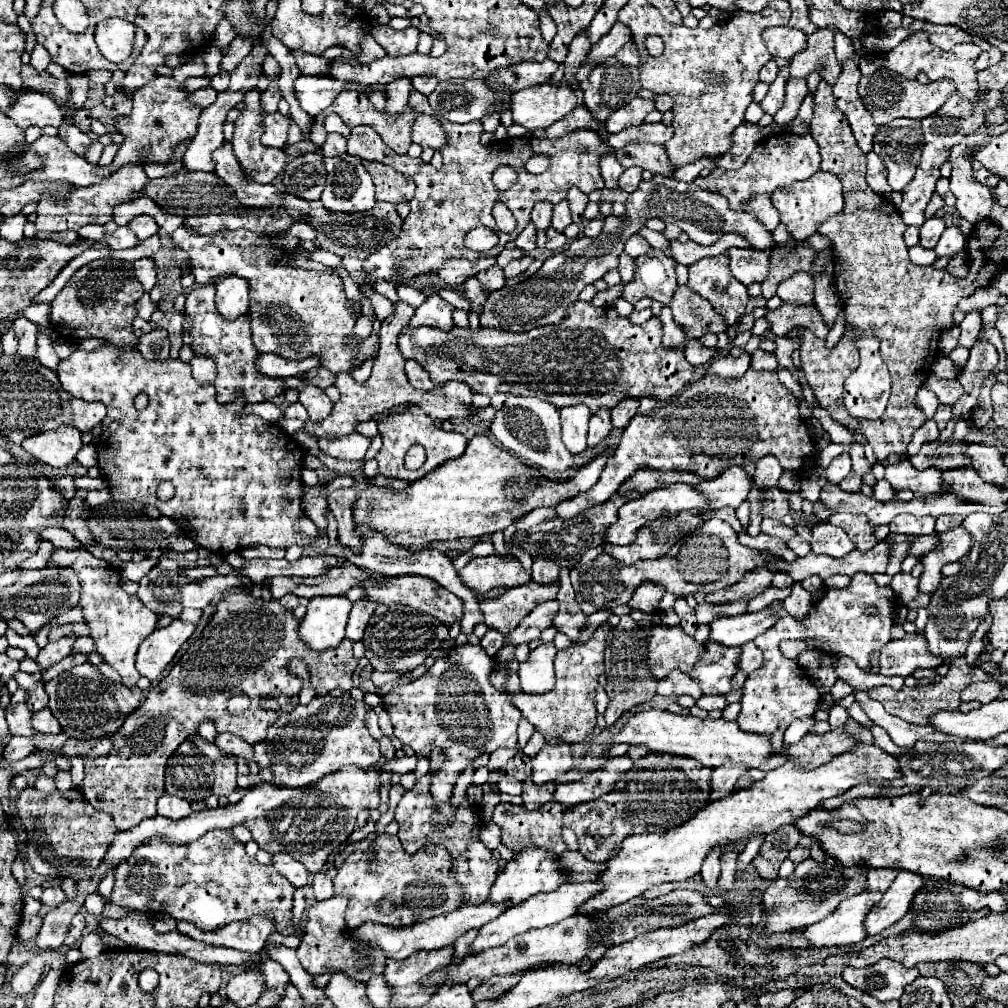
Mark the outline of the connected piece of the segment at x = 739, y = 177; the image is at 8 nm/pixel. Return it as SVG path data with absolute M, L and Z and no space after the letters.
M780 132L778 136L770 136L762 140L754 152L748 156L742 168L738 170L712 170L706 178L698 176L694 182L710 192L718 192L728 198L728 202L736 210L748 210L768 226L772 232L776 224L780 222L778 210L772 206L772 192L784 186L790 186L796 180L808 180L814 172L820 170L820 148L816 140L810 134L792 134L792 132Z

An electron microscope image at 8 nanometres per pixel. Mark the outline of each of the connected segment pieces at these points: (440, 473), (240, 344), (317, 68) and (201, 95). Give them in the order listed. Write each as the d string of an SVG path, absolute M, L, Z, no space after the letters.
M478 434L468 442L462 456L412 482L404 492L390 492L390 488L376 486L388 492L384 496L392 500L390 510L378 506L382 494L364 496L362 492L354 504L354 522L368 524L374 530L384 532L392 542L406 546L408 550L422 550L432 540L458 540L506 530L516 518L528 514L530 510L540 506L556 506L564 498L574 498L594 486L612 454L614 448L608 448L580 466L574 478L558 482L542 478L536 468L518 462L516 456L504 448L498 448L486 434Z
M200 286L190 290L186 298L186 310L184 314L192 320L190 336L194 338L192 350L198 356L212 358L218 368L218 378L214 382L216 386L216 398L220 404L234 402L236 398L242 398L246 402L266 402L274 400L276 396L284 394L284 380L276 376L266 376L258 372L256 360L260 352L252 344L252 328L250 328L250 314L244 314L236 320L220 318L216 306L214 306L214 290L212 286Z
M294 52L294 58L296 58L296 64L300 68L302 74L324 74L330 66L330 58L324 58L324 56L312 56L312 54L304 54L304 52Z
M206 86L206 88L200 88L200 90L196 90L194 94L188 94L188 102L190 104L194 104L194 106L200 106L200 108L204 108L204 106L210 106L214 100L216 100L216 90L212 90L210 86Z

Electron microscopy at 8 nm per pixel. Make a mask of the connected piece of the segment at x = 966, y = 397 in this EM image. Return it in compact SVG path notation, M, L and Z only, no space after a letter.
M976 340L974 346L970 348L970 360L958 376L960 384L964 386L964 394L952 406L954 416L962 416L962 414L966 414L968 410L972 410L976 406L982 384L994 372L996 364L998 364L996 348L988 340Z

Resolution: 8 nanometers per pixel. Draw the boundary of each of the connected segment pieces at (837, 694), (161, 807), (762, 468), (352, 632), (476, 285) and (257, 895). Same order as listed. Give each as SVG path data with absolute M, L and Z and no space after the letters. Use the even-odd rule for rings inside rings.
M838 680L838 682L832 686L832 690L830 690L830 694L834 696L834 700L840 700L840 698L852 694L852 692L854 692L854 688L852 688L850 684L846 684L844 680Z
M164 792L158 798L158 814L176 820L176 818L186 818L188 814L192 814L192 808L190 808L190 802L188 800Z
M766 454L766 456L758 458L758 462L756 462L756 472L754 472L754 480L756 480L756 484L758 484L760 488L778 484L780 474L782 474L782 466L780 466L780 462L778 462L776 456Z
M356 600L354 602L352 612L350 612L350 620L346 626L346 638L348 640L362 640L364 628L366 628L374 608L376 608L376 604L368 602L368 600Z
M472 276L472 278L468 278L468 280L462 284L462 296L464 296L468 302L472 302L474 306L482 306L482 304L484 304L484 298L486 298L486 292L482 290L480 282Z
M208 830L202 838L190 844L168 844L162 838L151 838L141 844L132 855L118 864L118 888L112 890L110 902L116 906L124 906L130 910L140 912L166 912L176 920L186 920L196 924L200 930L218 930L228 922L248 920L254 914L268 914L278 922L286 922L286 926L276 926L282 934L294 934L292 928L292 896L294 886L282 876L272 870L272 866L264 866L250 858L244 850L244 844L232 838L230 830Z

